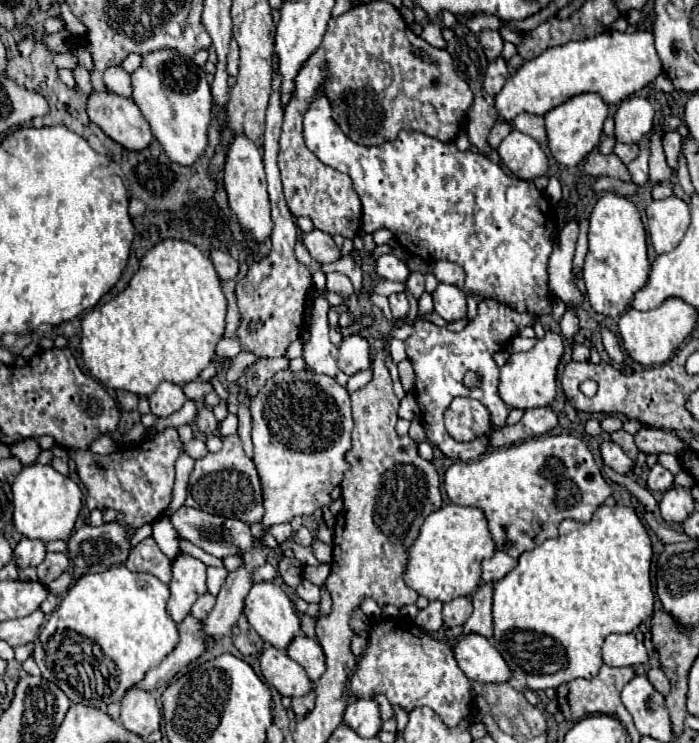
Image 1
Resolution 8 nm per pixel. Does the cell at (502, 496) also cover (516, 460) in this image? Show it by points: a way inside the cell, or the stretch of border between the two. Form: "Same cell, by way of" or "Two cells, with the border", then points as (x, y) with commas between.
Same cell, by way of (512, 481)

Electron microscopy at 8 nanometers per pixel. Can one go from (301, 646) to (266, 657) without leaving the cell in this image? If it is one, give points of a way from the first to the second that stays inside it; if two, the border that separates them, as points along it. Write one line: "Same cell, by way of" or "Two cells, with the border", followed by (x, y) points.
Two cells, with the border (286, 650), (287, 654), (305, 669), (312, 683)

